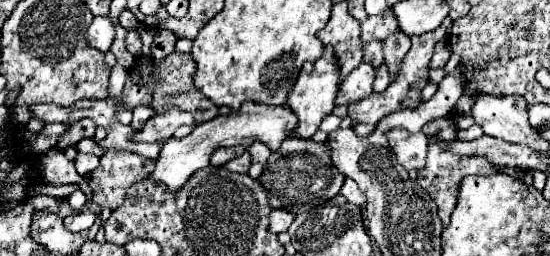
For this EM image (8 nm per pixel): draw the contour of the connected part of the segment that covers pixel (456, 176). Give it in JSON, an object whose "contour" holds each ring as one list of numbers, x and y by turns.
{"contour":[[432,143,428,147,428,157,426,157,426,167,418,171,418,183,432,195,432,199,438,203,438,215,442,219,442,225,448,227,450,223,450,215,456,207,456,199,458,199,458,189,464,177,468,175,490,175,494,173,496,167,478,155,456,155,450,149,446,149,440,143]]}

